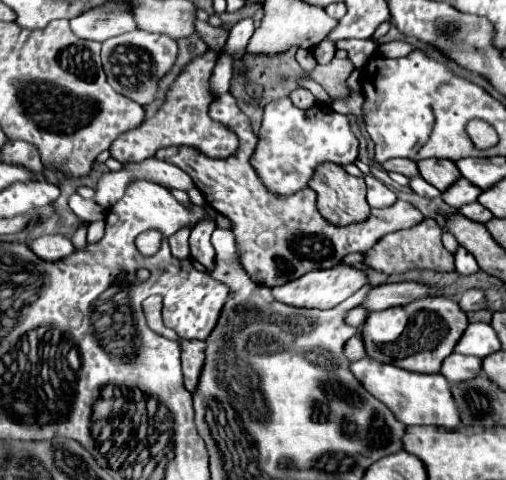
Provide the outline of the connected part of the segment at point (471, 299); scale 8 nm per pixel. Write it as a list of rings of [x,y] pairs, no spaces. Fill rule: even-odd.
[[[476,289],[466,291],[466,293],[462,293],[462,297],[458,299],[458,305],[462,305],[462,311],[464,312],[484,309],[486,308],[484,293],[482,293],[482,291],[476,291]]]

